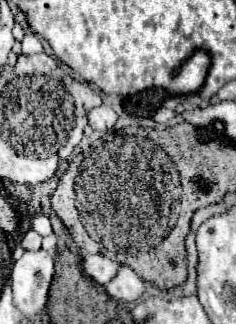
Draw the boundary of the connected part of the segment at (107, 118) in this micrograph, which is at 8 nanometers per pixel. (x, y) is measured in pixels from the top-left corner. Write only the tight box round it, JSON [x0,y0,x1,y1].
[88,104,118,130]

